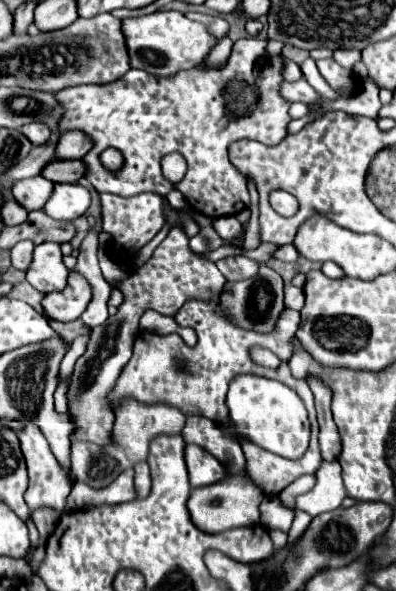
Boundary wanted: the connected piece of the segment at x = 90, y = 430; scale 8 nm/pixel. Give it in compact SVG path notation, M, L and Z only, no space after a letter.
M173 226L167 238L155 248L153 256L137 270L131 272L129 278L115 282L113 286L121 290L123 304L117 308L115 316L109 316L105 324L91 330L87 352L77 360L71 384L69 384L69 412L75 418L77 430L71 440L89 440L95 444L107 444L113 432L115 416L107 408L107 392L115 386L121 370L131 358L133 342L139 330L139 318L145 310L155 310L165 316L175 316L179 308L191 300L201 298L209 300L213 292L221 292L225 286L225 276L219 272L215 262L197 256L189 248L189 238L185 236L181 226Z

